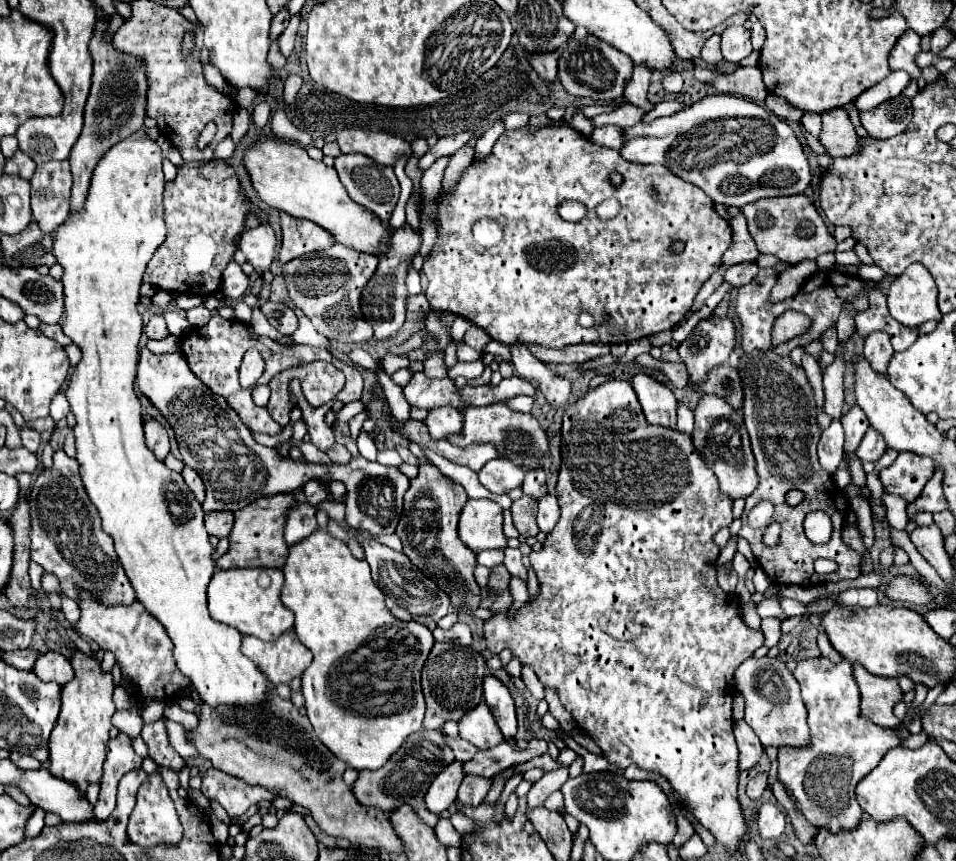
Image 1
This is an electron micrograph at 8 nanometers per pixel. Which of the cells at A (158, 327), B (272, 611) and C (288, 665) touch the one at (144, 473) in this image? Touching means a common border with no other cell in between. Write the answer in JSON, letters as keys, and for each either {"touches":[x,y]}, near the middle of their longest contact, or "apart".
{"A":{"touches":[143,329]},"B":{"touches":[210,613]},"C":{"touches":[253,662]}}

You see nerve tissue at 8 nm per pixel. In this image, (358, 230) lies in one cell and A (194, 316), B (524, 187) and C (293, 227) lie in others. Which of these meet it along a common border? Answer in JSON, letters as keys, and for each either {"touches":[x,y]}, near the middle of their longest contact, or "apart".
{"A":"apart","B":"apart","C":{"touches":[311,221]}}

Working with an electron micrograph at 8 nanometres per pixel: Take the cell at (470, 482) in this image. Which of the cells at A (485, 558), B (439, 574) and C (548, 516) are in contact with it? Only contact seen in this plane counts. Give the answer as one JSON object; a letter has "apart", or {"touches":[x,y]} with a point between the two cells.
{"A":"apart","B":{"touches":[451,479]},"C":"apart"}

